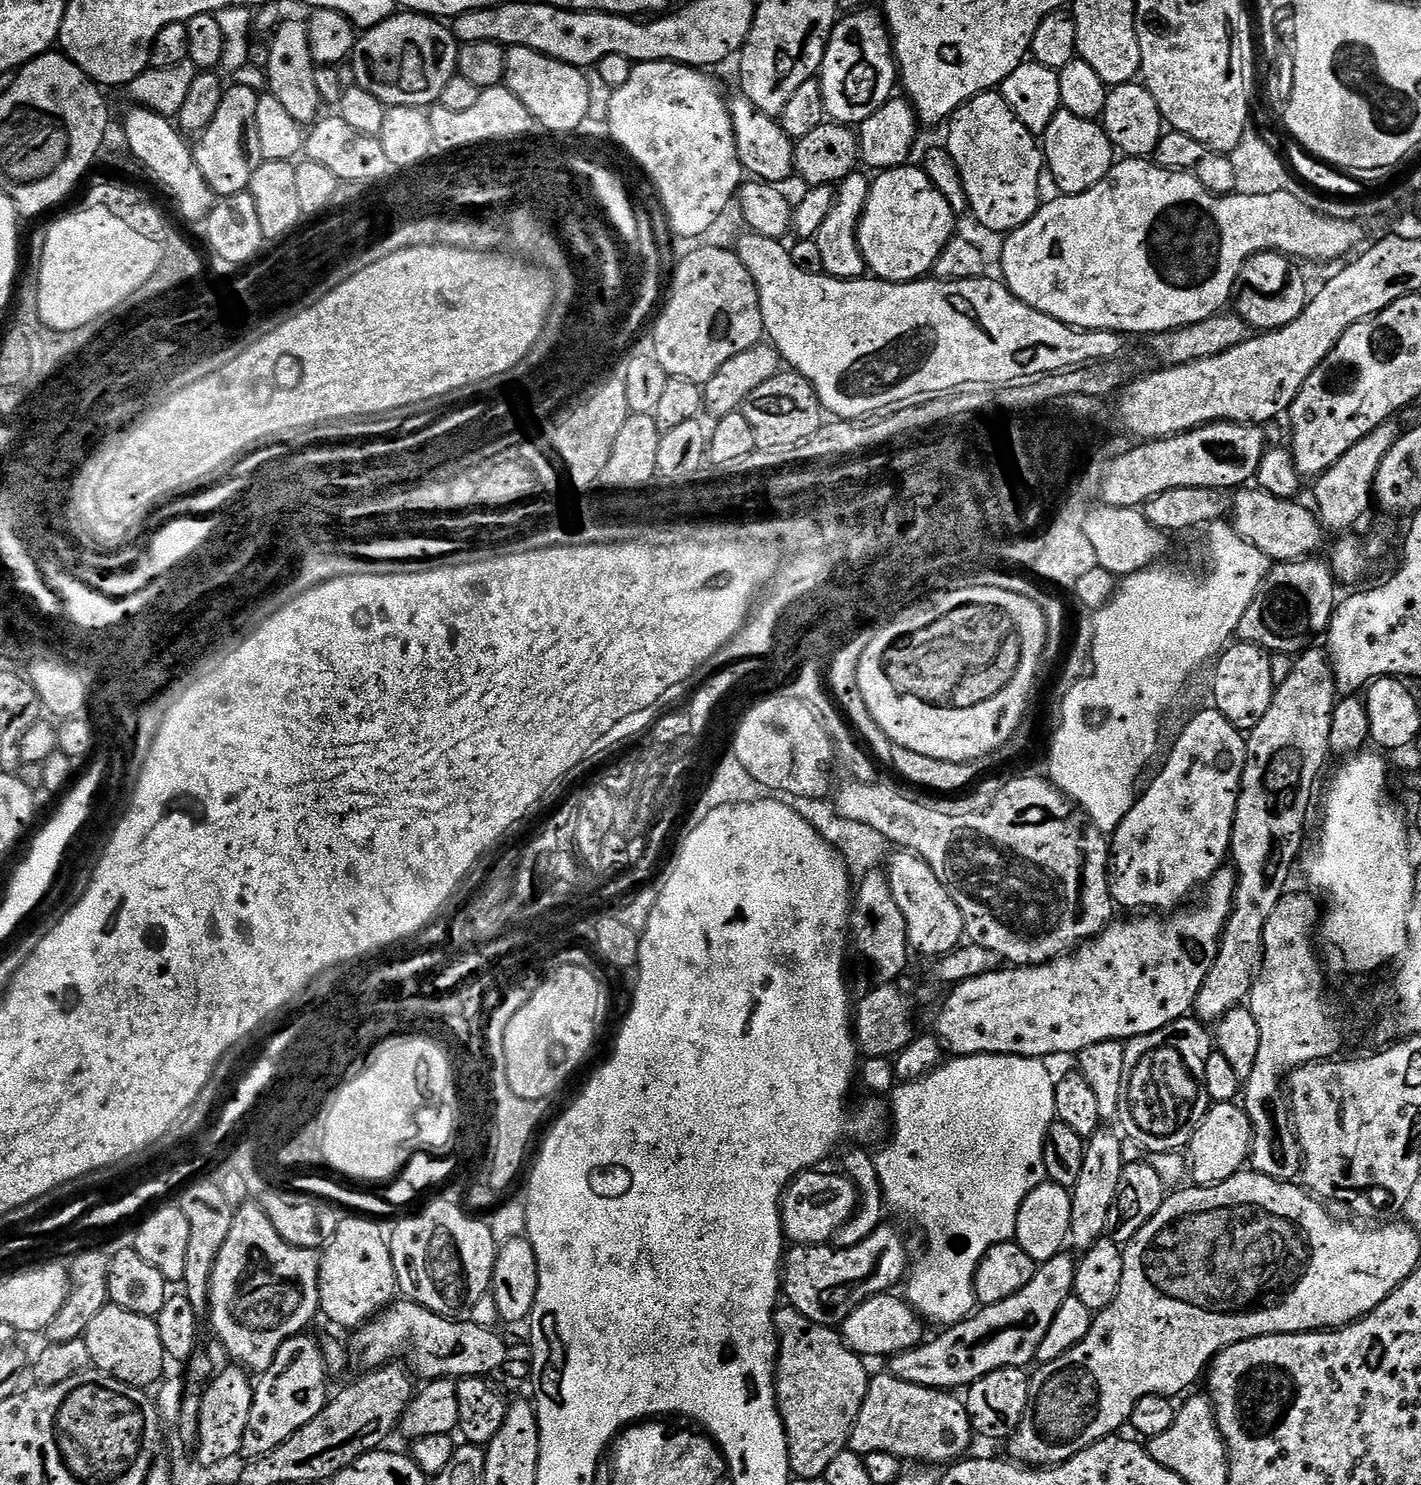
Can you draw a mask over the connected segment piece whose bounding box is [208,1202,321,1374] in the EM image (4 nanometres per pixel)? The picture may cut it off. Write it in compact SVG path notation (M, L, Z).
M247 1202L235 1209L230 1238L226 1238L226 1246L222 1246L222 1250L218 1254L212 1281L208 1287L208 1310L212 1328L216 1331L214 1336L228 1351L229 1361L235 1362L239 1367L252 1374L262 1374L266 1370L270 1370L278 1350L287 1342L287 1338L282 1338L282 1336L288 1330L280 1330L280 1328L264 1330L264 1332L252 1330L248 1326L248 1308L264 1308L264 1306L256 1306L256 1304L264 1304L264 1300L266 1300L266 1304L268 1304L268 1300L270 1300L270 1304L276 1300L284 1302L284 1298L280 1296L280 1290L284 1290L286 1296L292 1296L294 1290L296 1290L296 1294L302 1294L302 1288L292 1288L290 1284L294 1284L294 1282L282 1282L282 1278L304 1278L304 1320L309 1325L316 1320L316 1316L320 1312L320 1295L318 1294L320 1257L321 1253L317 1249L290 1246L290 1242L286 1242L286 1238L282 1238L282 1234L278 1234L278 1230L274 1230L274 1222L270 1222L270 1218L259 1203Z

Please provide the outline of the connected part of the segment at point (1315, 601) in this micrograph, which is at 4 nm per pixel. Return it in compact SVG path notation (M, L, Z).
M1320 558L1280 562L1262 582L1250 610L1242 614L1236 636L1245 644L1257 644L1273 654L1299 654L1313 643L1312 636L1323 637L1338 603L1338 581L1331 567Z

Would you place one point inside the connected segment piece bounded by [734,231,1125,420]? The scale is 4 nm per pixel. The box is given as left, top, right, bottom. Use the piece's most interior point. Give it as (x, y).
(867, 345)

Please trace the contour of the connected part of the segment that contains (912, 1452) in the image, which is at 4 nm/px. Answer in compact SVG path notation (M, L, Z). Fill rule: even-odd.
M881 1374L873 1375L868 1382L866 1398L862 1402L862 1410L858 1410L858 1418L852 1427L852 1433L848 1439L848 1448L865 1457L870 1454L894 1455L901 1462L907 1460L921 1460L921 1465L944 1464L955 1462L965 1455L968 1443L974 1440L972 1423L968 1417L968 1405L959 1395L939 1388L927 1388L926 1386L914 1386L910 1382L902 1382L898 1378Z

